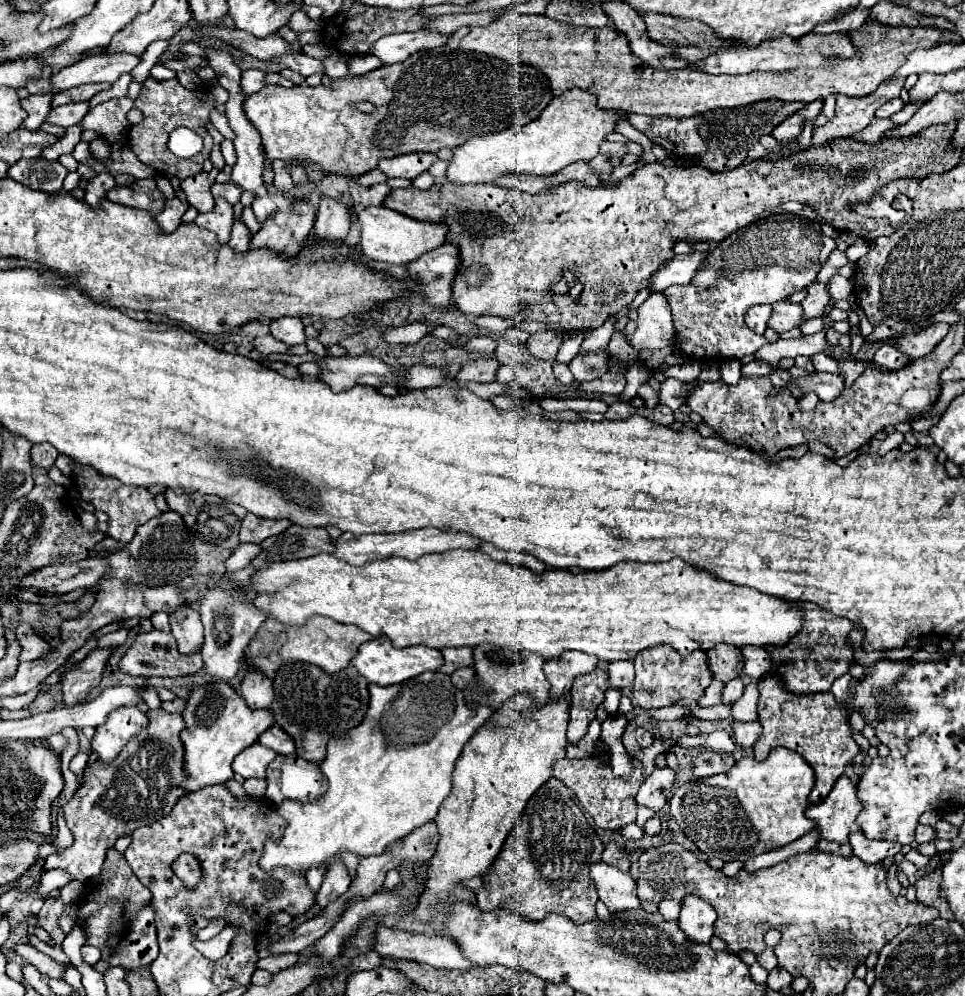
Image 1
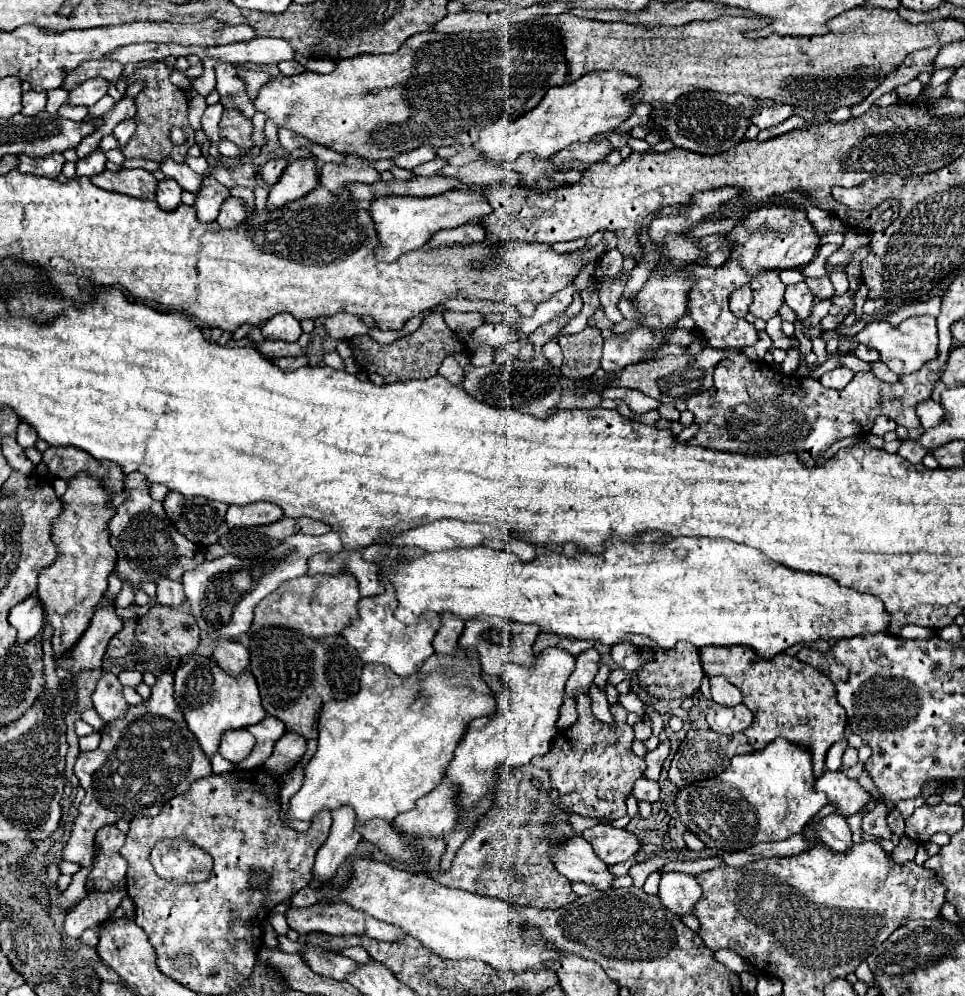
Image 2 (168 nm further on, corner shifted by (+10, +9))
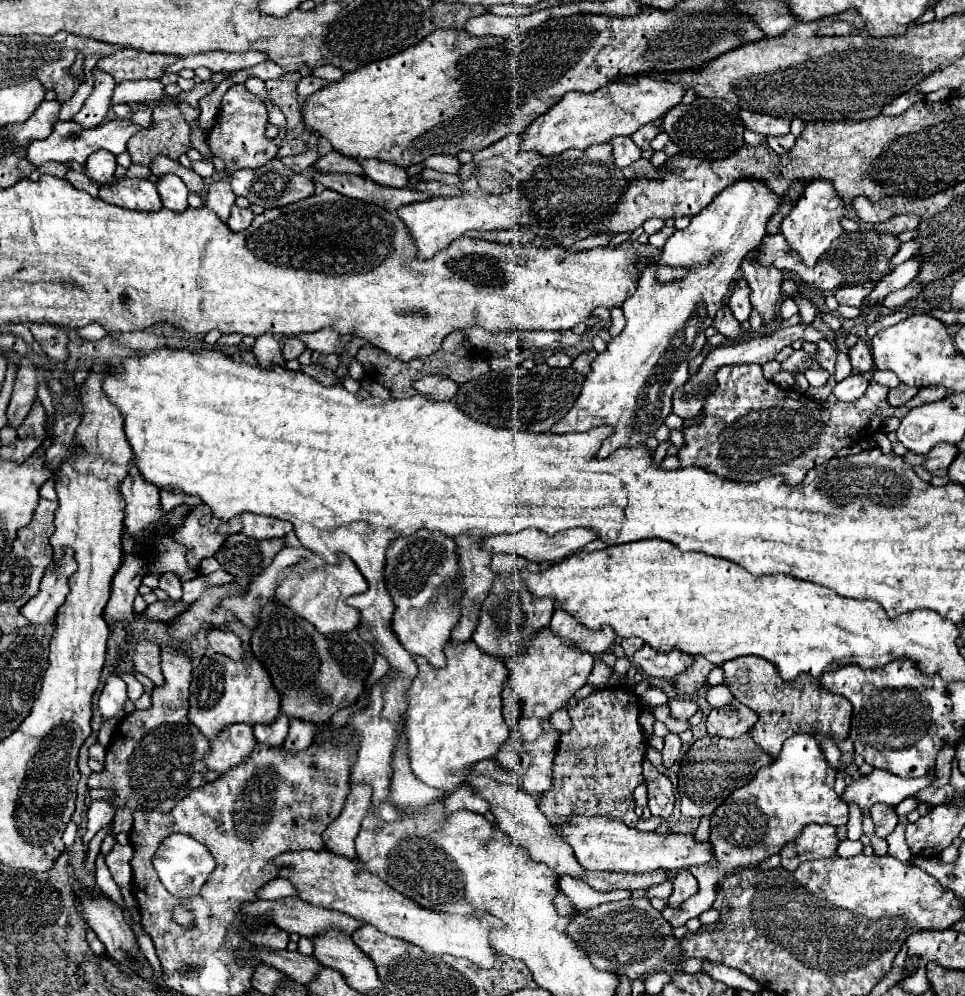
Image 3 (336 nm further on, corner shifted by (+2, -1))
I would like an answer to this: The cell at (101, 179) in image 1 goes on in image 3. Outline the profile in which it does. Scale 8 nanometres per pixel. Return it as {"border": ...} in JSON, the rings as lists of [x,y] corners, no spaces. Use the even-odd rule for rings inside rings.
{"border":[[[94,152],[88,162],[86,162],[86,174],[90,180],[94,182],[100,182],[100,184],[106,184],[112,180],[114,176],[114,170],[116,170],[116,156],[112,156],[110,152]]]}

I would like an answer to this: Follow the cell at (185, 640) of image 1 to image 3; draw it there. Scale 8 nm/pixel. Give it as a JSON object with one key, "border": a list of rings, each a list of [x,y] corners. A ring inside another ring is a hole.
{"border":[[[174,572],[162,574],[162,578],[160,578],[160,588],[166,590],[172,600],[180,600],[180,598],[182,598],[182,580],[180,580]]]}

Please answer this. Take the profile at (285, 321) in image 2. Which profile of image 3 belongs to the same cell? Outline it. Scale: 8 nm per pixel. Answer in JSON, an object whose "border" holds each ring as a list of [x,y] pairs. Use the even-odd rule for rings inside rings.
{"border":[[[280,338],[280,348],[284,360],[294,360],[304,352],[304,344],[296,338]]]}

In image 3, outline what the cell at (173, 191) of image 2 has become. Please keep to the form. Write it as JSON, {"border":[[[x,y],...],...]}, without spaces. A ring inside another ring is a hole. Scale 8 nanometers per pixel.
{"border":[[[164,174],[158,178],[158,194],[162,198],[164,208],[172,212],[184,212],[188,208],[188,188],[186,184],[172,174]]]}

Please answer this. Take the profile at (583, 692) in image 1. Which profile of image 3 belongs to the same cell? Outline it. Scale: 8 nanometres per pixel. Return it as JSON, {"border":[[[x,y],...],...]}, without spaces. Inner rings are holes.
{"border":[[[564,708],[556,710],[556,712],[550,716],[550,726],[552,726],[554,730],[558,730],[558,732],[568,732],[570,726],[572,726],[568,712],[566,712]]]}

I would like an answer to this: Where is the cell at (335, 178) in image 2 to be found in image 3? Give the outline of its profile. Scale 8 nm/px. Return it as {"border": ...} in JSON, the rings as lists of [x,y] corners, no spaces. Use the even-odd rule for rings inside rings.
{"border":[[[362,160],[362,168],[370,180],[384,186],[404,188],[408,186],[408,180],[410,180],[410,174],[406,168],[400,168],[396,164],[388,164],[382,160]]]}

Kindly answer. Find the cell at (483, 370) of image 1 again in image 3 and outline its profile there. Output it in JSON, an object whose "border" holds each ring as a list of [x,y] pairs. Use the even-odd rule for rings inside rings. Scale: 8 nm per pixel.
{"border":[[[424,376],[412,384],[418,394],[430,396],[432,400],[450,400],[458,392],[458,384],[446,376]]]}

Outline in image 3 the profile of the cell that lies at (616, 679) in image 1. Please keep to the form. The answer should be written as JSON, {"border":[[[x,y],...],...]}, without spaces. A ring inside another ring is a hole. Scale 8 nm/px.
{"border":[[[644,644],[644,648],[638,650],[630,660],[648,678],[674,678],[684,672],[688,664],[692,664],[692,656],[688,656],[686,652],[654,652],[648,644]]]}

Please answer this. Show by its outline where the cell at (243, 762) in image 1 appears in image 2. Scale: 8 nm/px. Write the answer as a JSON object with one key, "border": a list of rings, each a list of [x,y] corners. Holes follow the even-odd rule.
{"border":[[[240,728],[240,730],[228,730],[228,734],[224,734],[224,738],[220,742],[220,750],[218,752],[226,760],[238,764],[244,758],[248,758],[248,754],[252,752],[254,744],[256,744],[256,740],[244,728]]]}

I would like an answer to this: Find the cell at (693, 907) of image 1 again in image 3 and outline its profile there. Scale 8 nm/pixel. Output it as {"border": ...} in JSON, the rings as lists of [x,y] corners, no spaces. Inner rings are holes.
{"border":[[[678,870],[672,884],[674,884],[674,892],[668,898],[668,906],[672,906],[672,908],[678,908],[686,898],[696,894],[696,890],[698,890],[698,880],[688,870]]]}

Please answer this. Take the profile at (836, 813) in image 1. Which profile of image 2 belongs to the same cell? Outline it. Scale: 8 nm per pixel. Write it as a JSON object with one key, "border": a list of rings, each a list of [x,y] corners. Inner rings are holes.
{"border":[[[826,770],[814,784],[816,790],[824,792],[830,800],[830,804],[836,808],[836,814],[848,818],[856,814],[870,798],[870,794],[856,784],[854,780],[846,778],[844,772],[830,772]]]}

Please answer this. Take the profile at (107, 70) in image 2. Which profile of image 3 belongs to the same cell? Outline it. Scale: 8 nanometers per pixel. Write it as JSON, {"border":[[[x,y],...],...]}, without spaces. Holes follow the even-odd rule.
{"border":[[[120,50],[112,56],[106,56],[98,62],[98,68],[112,74],[116,82],[126,80],[142,80],[142,78],[162,78],[164,68],[178,60],[180,56],[166,54],[146,54],[140,50]]]}

